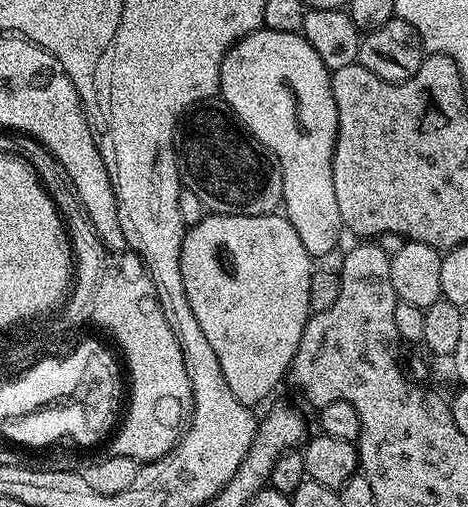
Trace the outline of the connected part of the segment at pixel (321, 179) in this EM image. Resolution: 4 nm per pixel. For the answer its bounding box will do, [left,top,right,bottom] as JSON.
[220,26,344,258]

